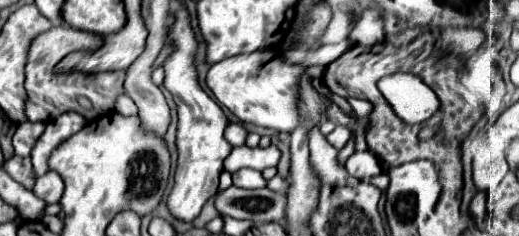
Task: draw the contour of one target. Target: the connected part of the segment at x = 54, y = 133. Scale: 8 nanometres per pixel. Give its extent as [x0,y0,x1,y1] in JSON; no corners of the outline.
[32,111,88,175]

